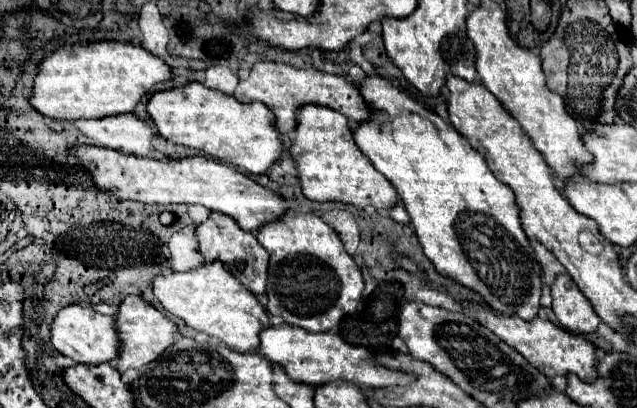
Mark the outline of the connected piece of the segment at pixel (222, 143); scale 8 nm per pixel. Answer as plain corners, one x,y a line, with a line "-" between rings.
198,82
154,94
148,102
148,114
160,136
168,142
202,150
208,156
234,164
250,174
266,174
286,154
286,144
272,126
274,114
270,114
262,102
238,102
234,96
206,88

